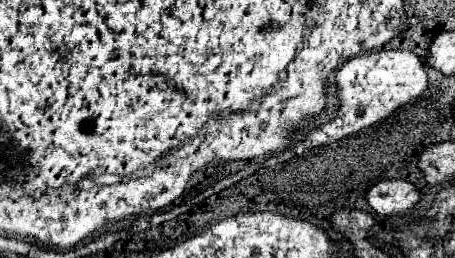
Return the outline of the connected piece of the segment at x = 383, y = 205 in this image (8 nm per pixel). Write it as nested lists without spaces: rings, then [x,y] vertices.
[[[380,180],[366,190],[366,200],[380,216],[412,212],[420,200],[420,192],[406,180]]]

